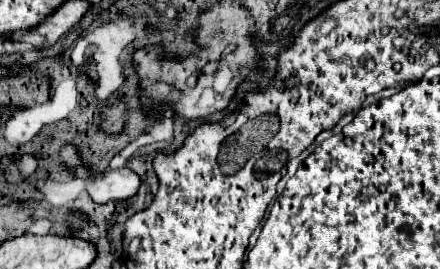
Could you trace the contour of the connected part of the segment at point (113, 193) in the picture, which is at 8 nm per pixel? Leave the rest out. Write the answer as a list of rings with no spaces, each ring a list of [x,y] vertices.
[[[122,167],[98,179],[92,179],[92,183],[88,185],[88,193],[96,203],[124,201],[124,199],[134,197],[140,185],[142,185],[142,179],[132,169]]]

